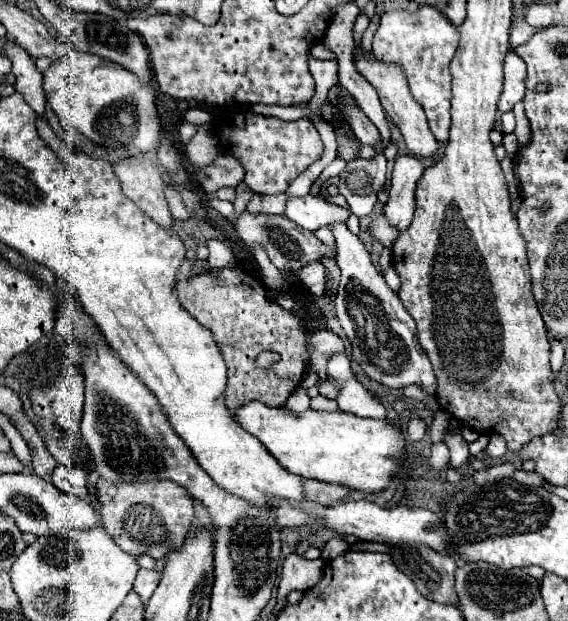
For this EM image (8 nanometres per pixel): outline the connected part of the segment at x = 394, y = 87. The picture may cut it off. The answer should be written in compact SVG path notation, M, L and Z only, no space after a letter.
M361 46L357 48L357 54L355 54L355 68L377 90L383 110L399 126L399 130L401 130L401 134L407 142L409 152L415 154L415 156L433 156L437 152L439 144L437 144L435 136L431 134L431 130L427 126L427 116L425 116L423 108L419 106L419 102L409 92L409 84L407 84L407 78L403 74L403 68L399 64L387 64L387 62L377 60L371 52L365 52Z

